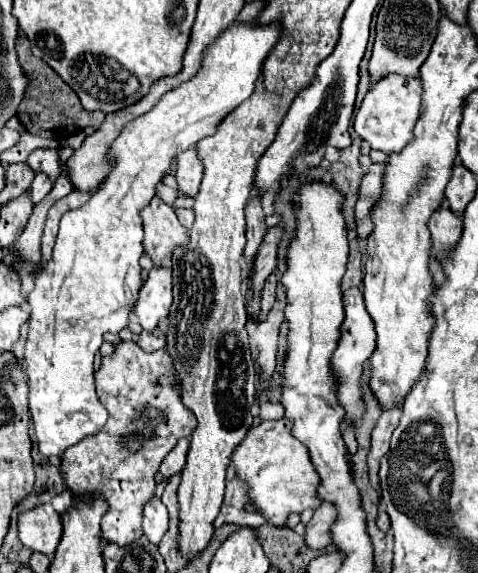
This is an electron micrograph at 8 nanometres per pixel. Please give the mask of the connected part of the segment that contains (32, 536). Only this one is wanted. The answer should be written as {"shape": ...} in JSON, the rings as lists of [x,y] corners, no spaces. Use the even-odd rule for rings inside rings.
{"shape":[[[50,503],[38,505],[20,515],[18,531],[20,531],[20,541],[28,549],[52,557],[62,537],[62,519],[52,509]]]}

